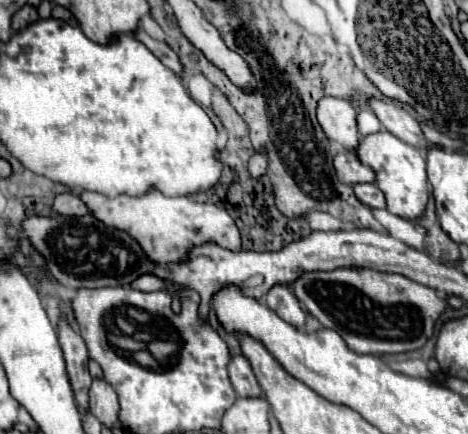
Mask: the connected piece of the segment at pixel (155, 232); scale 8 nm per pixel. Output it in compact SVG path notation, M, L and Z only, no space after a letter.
M156 190L138 198L132 198L126 194L108 198L98 192L82 192L80 198L88 204L92 216L96 216L100 222L112 224L114 228L120 228L130 236L136 236L136 240L140 240L140 246L158 264L184 260L184 256L188 254L188 248L208 244L208 242L214 242L228 250L240 250L238 226L234 224L232 216L224 208L218 208L214 204L202 204L202 202L190 200L188 196L168 198Z

